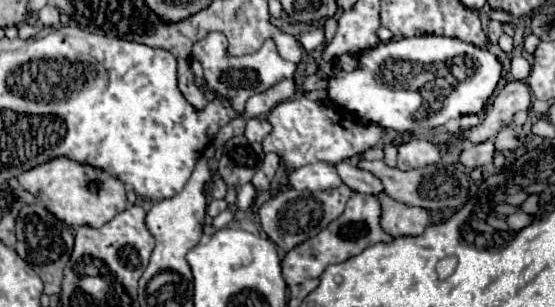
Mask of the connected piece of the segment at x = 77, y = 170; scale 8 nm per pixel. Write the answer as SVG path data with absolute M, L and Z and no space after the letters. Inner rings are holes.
M52 158L52 162L34 166L32 170L20 174L18 182L28 192L38 194L36 198L40 204L72 228L82 224L100 228L128 206L124 184L116 176L82 162L72 162L70 158Z

